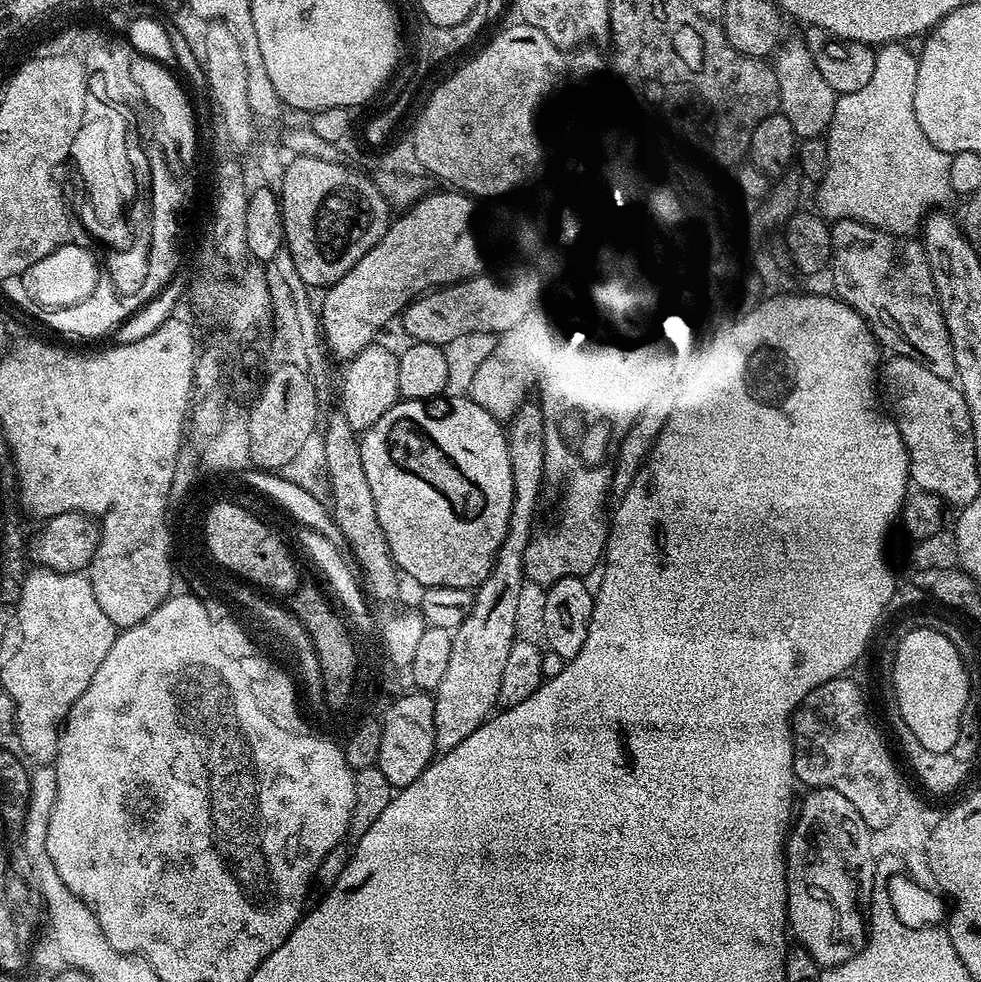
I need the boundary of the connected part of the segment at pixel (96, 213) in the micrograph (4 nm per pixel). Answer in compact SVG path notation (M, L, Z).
M99 122L81 129L73 148L83 175L86 200L81 227L85 233L101 238L108 247L128 244L128 218L124 216L124 210L135 203L137 196L136 171L131 169L127 159L128 131L116 122L109 123Z

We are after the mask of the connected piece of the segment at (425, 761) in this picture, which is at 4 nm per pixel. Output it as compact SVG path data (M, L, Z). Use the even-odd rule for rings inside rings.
M409 690L397 699L386 711L381 728L381 748L378 750L375 767L382 770L386 782L399 790L410 786L422 770L426 770L437 755L434 738L434 699L427 691Z

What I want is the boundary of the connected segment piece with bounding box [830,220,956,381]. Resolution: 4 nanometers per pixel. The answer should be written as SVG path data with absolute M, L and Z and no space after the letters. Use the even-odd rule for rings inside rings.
M837 220L831 225L831 230L834 255L830 261L830 273L832 272L832 280L836 283L835 295L868 321L873 336L885 349L889 348L889 353L912 358L939 378L951 381L956 374L954 350L950 346L950 334L935 297L936 287L932 281L928 255L924 252L921 241L881 232L861 220Z

